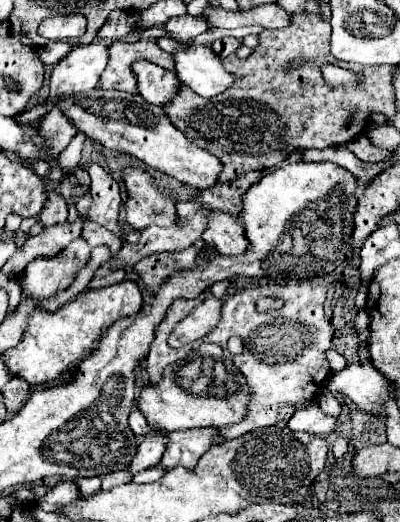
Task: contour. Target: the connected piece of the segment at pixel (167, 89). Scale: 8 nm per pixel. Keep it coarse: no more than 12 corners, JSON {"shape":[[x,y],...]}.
{"shape":[[134,62],[140,96],[156,106],[180,86],[174,72]]}

